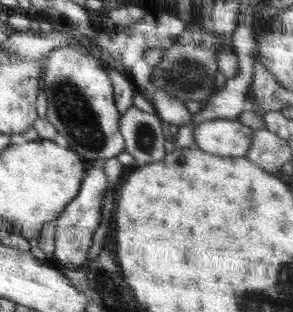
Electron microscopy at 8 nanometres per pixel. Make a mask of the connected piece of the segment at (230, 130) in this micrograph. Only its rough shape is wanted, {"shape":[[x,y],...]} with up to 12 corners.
{"shape":[[214,119],[193,131],[195,145],[222,157],[245,157],[253,129]]}

